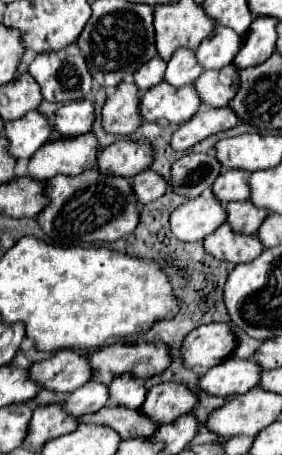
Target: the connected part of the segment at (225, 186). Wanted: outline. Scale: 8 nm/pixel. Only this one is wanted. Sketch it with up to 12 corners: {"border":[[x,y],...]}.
{"border":[[244,171],[220,173],[212,193],[222,205],[246,201]]}

